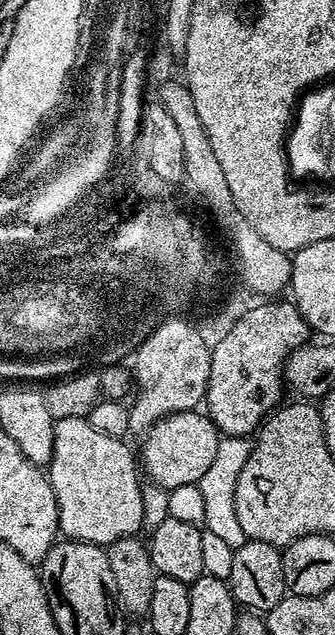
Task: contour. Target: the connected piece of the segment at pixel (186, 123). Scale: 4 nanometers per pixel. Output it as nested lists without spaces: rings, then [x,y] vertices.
[[[174,77],[161,85],[157,101],[168,111],[182,138],[178,154],[181,156],[186,186],[191,186],[203,198],[203,203],[211,210],[216,225],[227,234],[227,239],[235,250],[235,263],[239,266],[240,277],[243,278],[242,286],[264,297],[278,296],[275,294],[281,290],[284,292],[290,284],[292,256],[281,249],[273,249],[273,245],[269,245],[269,241],[265,241],[265,237],[261,237],[261,233],[257,233],[257,229],[249,225],[249,221],[233,201],[233,193],[229,193],[225,173],[221,173],[221,165],[213,153],[213,145],[209,145],[205,125],[201,125],[201,117],[197,117],[193,93],[189,93],[186,82]]]

